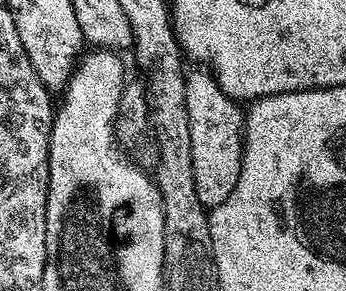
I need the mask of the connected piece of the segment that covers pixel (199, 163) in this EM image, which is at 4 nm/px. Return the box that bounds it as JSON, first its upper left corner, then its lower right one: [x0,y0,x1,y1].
[186,67,245,210]

